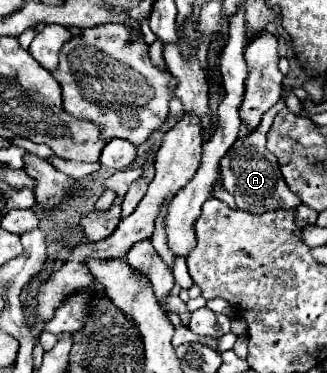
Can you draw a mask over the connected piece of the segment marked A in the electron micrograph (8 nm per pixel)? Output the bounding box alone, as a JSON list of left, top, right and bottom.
[222,98,302,214]

